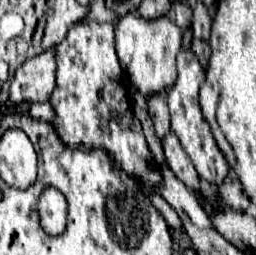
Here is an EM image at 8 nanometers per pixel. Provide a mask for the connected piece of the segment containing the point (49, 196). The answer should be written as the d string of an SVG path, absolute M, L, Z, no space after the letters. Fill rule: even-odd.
M46 188L43 196L39 198L39 218L41 226L47 234L57 236L66 230L67 201L63 200L61 193L55 188Z

